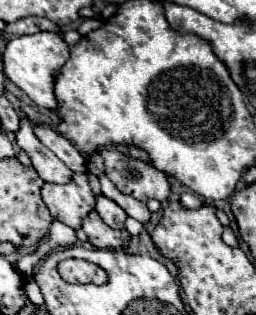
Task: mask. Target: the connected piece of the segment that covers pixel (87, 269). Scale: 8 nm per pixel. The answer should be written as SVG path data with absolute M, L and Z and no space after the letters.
M67 259L61 261L57 265L59 275L67 281L67 283L95 283L95 285L103 285L107 281L107 273L89 263L89 261L79 261L79 259Z

